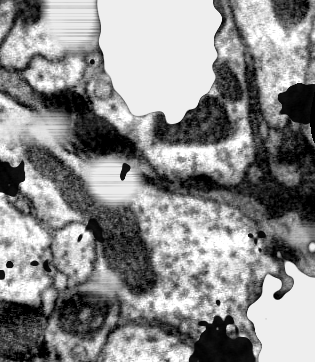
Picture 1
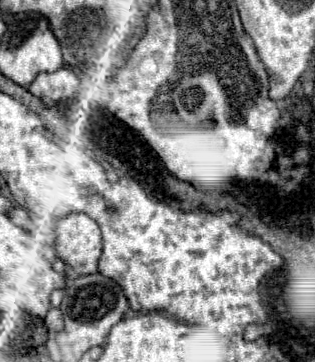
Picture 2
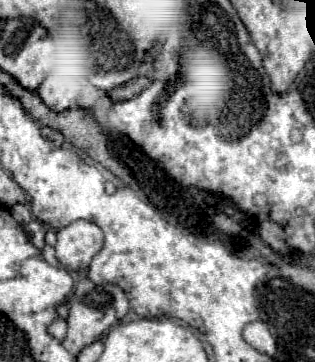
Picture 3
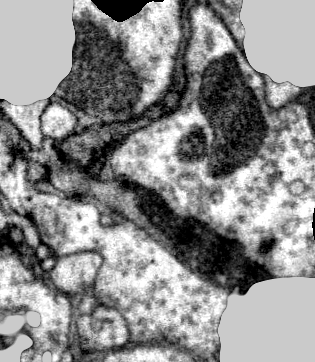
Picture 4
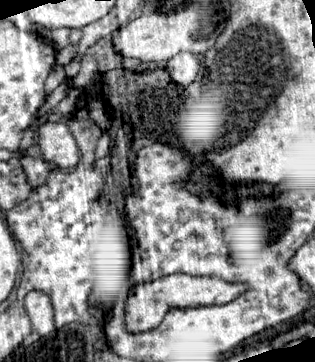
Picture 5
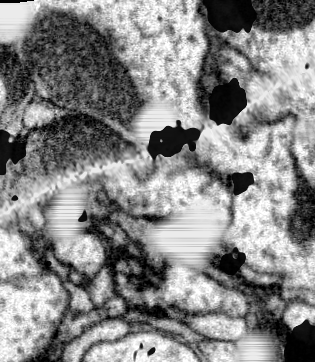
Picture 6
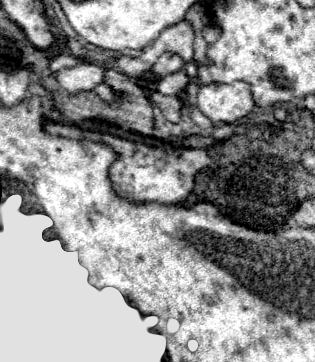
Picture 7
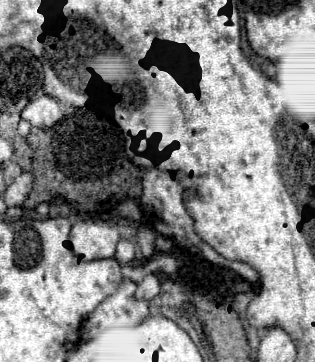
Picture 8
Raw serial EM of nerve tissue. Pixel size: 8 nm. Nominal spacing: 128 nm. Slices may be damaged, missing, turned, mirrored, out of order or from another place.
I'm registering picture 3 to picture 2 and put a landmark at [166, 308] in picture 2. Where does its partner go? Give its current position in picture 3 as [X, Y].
[163, 314]

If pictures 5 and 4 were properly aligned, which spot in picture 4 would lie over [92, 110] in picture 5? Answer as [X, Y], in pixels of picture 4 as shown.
[62, 225]

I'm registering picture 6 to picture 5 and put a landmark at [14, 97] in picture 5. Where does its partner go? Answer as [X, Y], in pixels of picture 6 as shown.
[12, 276]

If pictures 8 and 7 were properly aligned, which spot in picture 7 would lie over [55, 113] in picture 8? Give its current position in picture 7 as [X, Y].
[302, 213]

